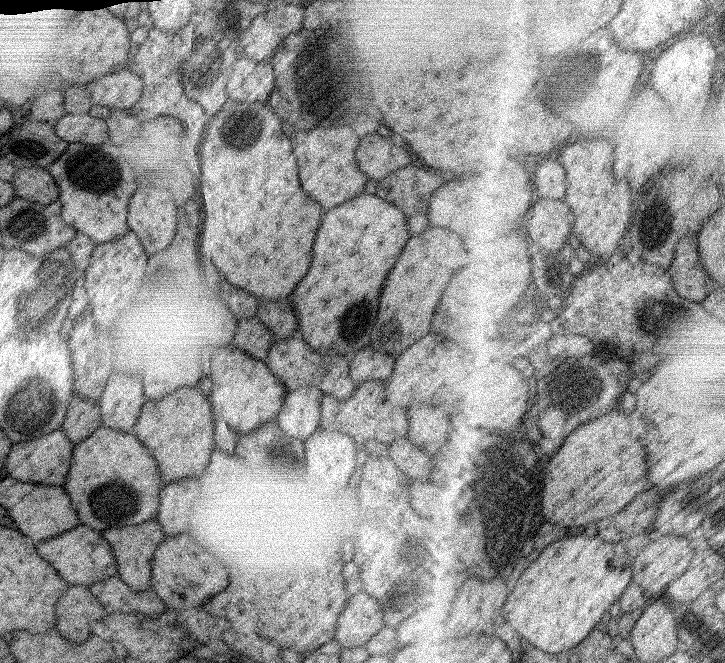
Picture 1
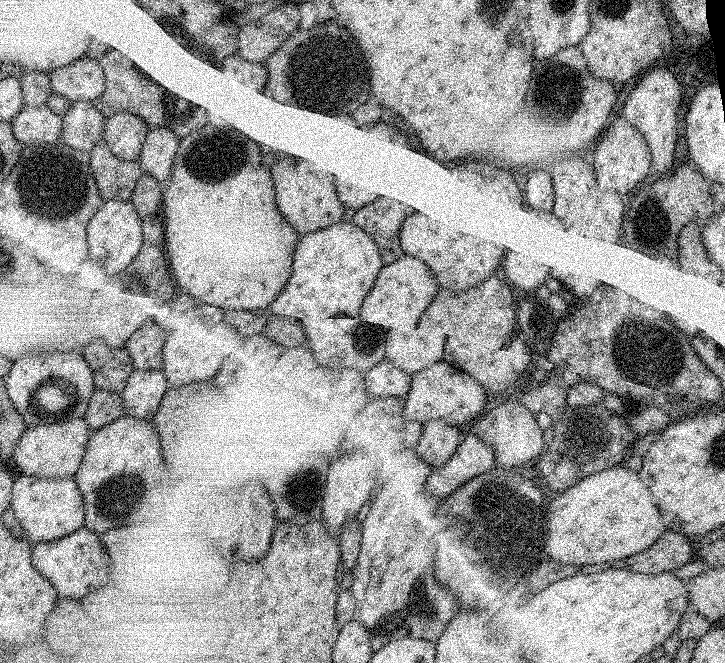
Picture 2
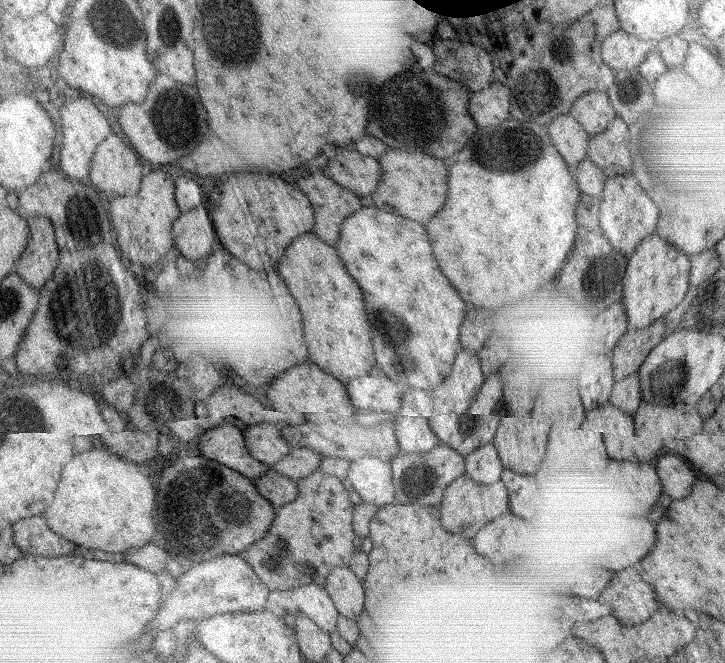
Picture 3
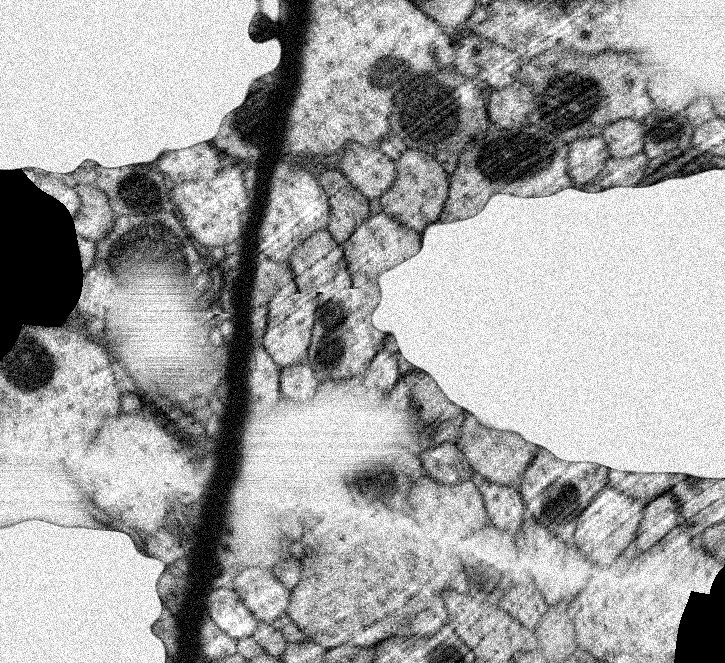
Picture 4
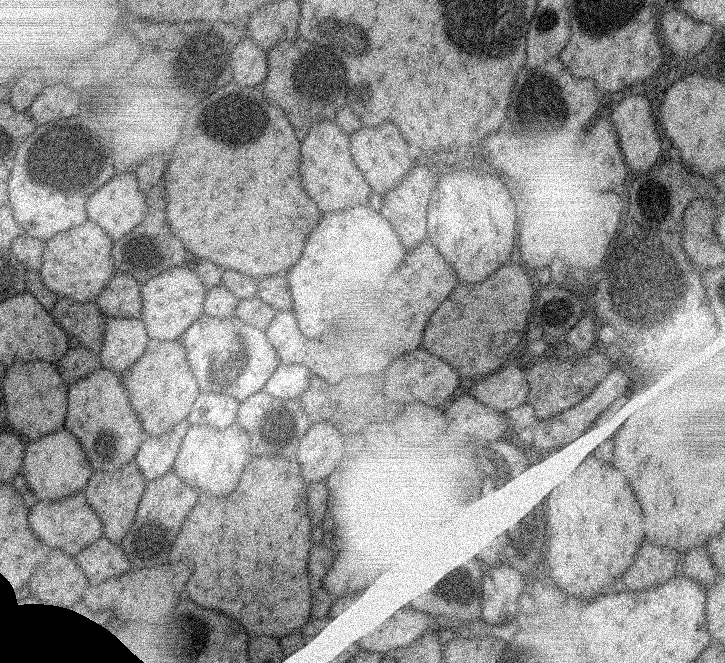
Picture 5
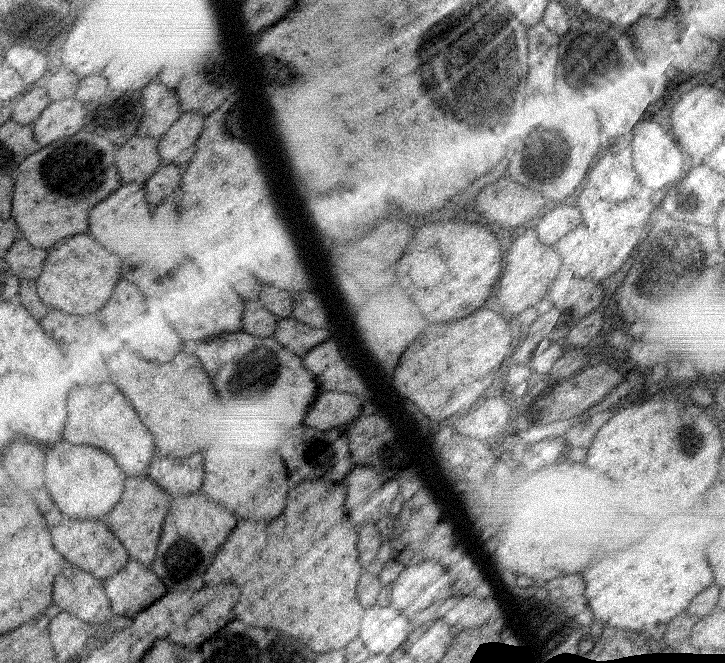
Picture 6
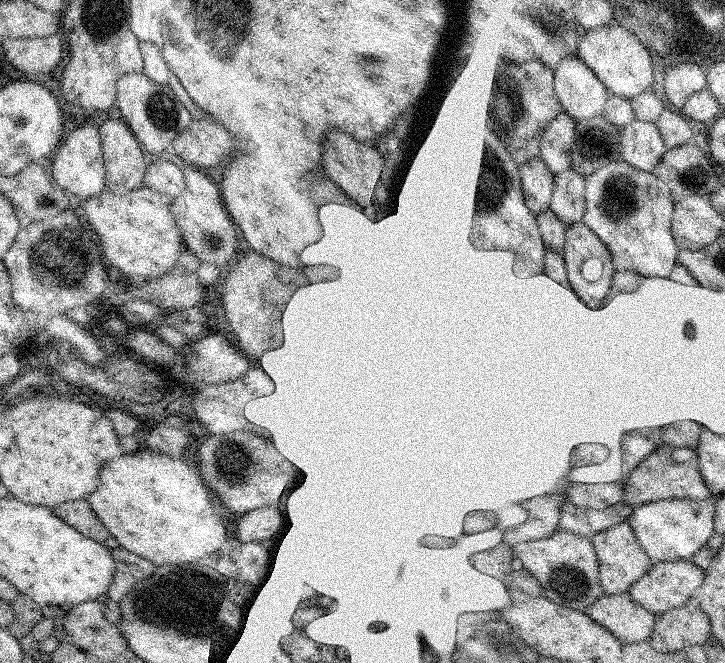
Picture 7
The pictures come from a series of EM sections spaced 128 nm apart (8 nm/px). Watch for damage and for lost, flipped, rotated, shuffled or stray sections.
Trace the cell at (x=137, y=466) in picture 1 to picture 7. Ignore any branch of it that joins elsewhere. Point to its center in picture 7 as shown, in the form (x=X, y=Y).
(x=672, y=473)

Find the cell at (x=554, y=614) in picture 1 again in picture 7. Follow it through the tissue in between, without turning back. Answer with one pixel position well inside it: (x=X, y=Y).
(x=47, y=560)

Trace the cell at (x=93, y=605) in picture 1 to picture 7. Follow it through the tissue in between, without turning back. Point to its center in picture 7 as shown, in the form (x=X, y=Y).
(x=680, y=628)

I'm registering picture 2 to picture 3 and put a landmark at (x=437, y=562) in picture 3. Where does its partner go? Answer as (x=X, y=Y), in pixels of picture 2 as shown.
(x=263, y=596)

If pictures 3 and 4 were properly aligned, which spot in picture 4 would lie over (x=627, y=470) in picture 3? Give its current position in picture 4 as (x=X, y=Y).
(x=620, y=503)

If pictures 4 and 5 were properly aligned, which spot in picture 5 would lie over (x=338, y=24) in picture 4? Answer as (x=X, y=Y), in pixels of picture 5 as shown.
(x=413, y=0)

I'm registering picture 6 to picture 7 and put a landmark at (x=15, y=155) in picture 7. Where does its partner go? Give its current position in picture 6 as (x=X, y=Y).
(x=713, y=155)

